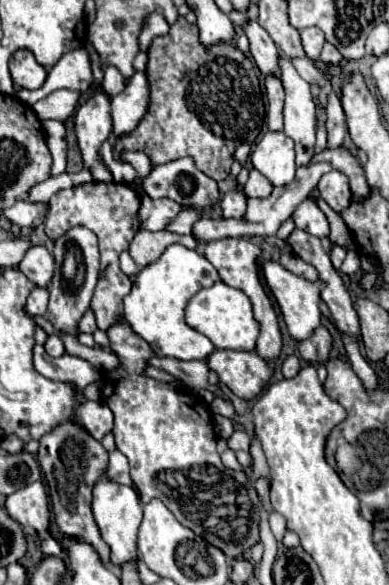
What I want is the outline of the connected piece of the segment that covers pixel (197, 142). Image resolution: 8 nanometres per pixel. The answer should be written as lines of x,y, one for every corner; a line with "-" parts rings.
178,18
176,24
170,26
166,36
158,36
152,40
148,50
148,68
146,78
150,84
150,106
140,124
126,136
116,140
116,152
124,150
140,150
150,156
150,162
166,164
182,156
190,156
196,160
196,166
214,180
224,180
230,174
230,166
234,162
236,146
248,142
252,144
264,124
264,102
260,76
252,60
248,60
234,44
216,44
202,46
198,42
198,26
186,22
186,18

